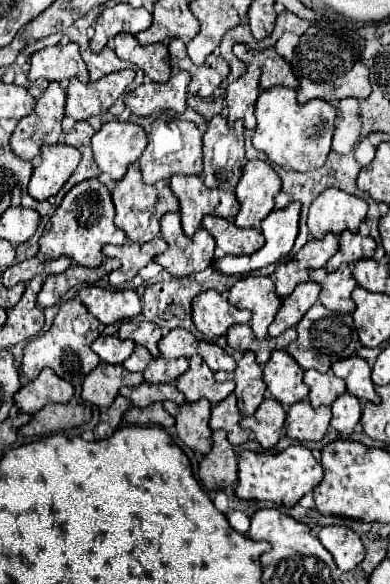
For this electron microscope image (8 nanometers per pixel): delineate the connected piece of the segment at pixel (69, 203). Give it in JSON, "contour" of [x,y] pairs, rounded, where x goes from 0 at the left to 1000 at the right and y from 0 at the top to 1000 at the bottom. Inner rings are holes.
{"contour":[[[231,307],[200,313],[169,330],[103,406],[103,433],[118,447],[179,440],[210,457],[251,457],[262,450],[262,423],[277,416],[318,420],[318,413],[318,396],[292,389],[292,351],[282,324],[262,317],[251,307]]]}

